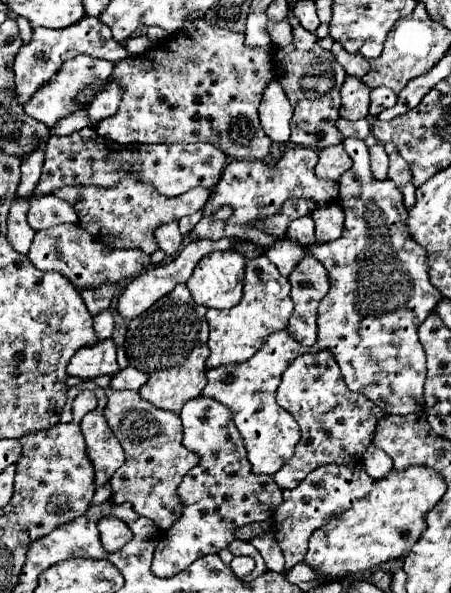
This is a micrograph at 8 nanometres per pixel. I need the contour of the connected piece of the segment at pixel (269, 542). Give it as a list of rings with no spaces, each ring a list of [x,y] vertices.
[[[264,533],[262,537],[256,537],[254,541],[250,541],[258,551],[260,555],[264,557],[264,563],[266,563],[266,569],[268,571],[278,571],[282,573],[284,571],[284,557],[282,557],[282,551],[274,539],[274,533]]]

